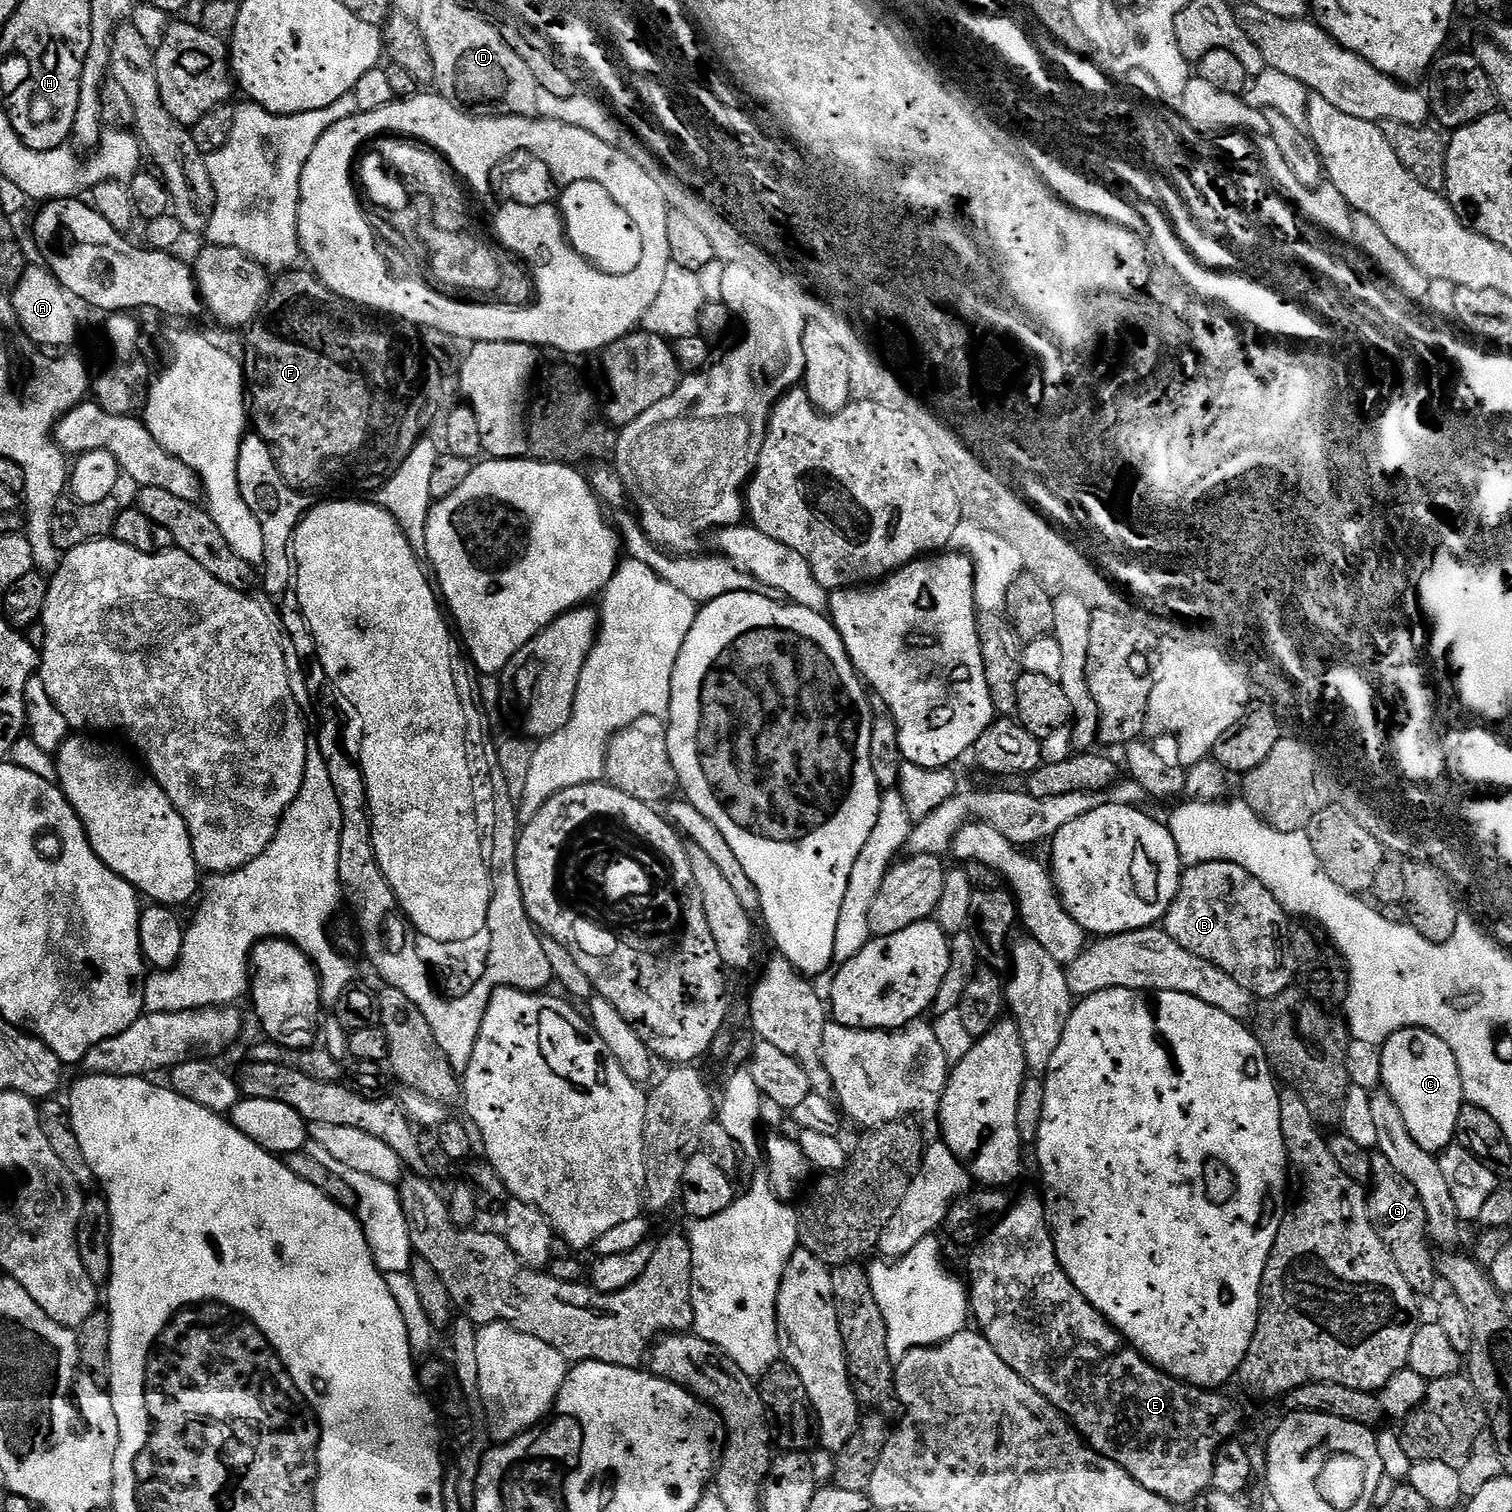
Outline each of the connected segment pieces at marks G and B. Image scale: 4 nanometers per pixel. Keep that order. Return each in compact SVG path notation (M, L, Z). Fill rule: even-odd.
M1376 1154L1372 1156L1372 1179L1367 1197L1368 1216L1376 1227L1376 1233L1390 1250L1402 1278L1406 1278L1417 1294L1430 1291L1438 1284L1437 1257L1432 1256L1434 1248L1428 1235L1426 1210L1422 1210L1422 1198L1418 1198L1414 1186L1410 1186L1410 1182L1406 1182L1406 1178L1402 1178L1402 1174L1398 1174L1384 1156Z
M1219 860L1218 862L1194 864L1183 869L1180 885L1178 886L1178 894L1174 898L1174 902L1169 906L1168 913L1164 915L1162 927L1165 932L1170 934L1170 938L1174 938L1174 942L1178 942L1178 946L1182 946L1182 950L1190 950L1190 954L1198 954L1198 958L1218 966L1218 970L1226 970L1226 974L1230 974L1234 978L1234 982L1238 982L1238 986L1242 986L1247 992L1252 993L1253 997L1267 998L1282 994L1294 980L1293 969L1290 967L1289 961L1286 959L1285 949L1282 947L1282 937L1286 932L1284 919L1286 919L1286 913L1283 906L1276 901L1274 894L1270 894L1270 890L1266 890L1266 886L1262 886L1262 882L1258 882L1258 878L1254 878L1254 874L1250 874L1245 868L1238 866L1234 862Z

